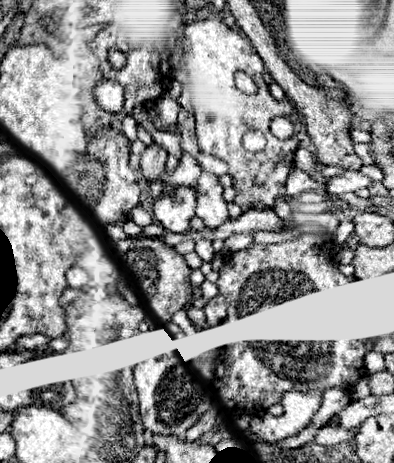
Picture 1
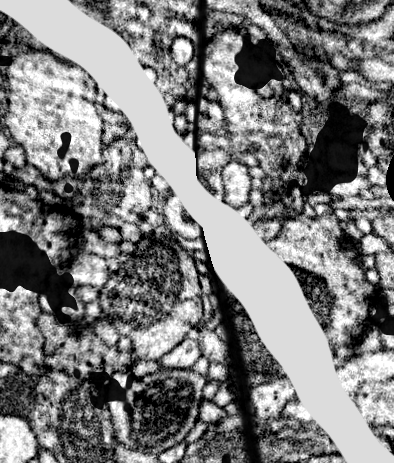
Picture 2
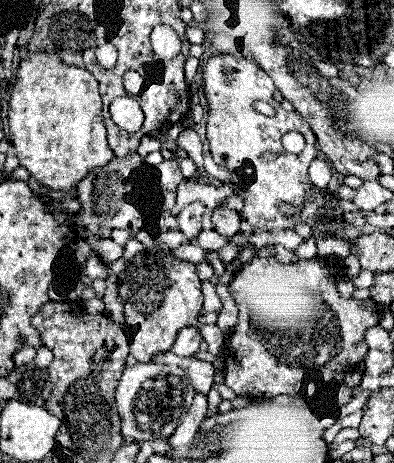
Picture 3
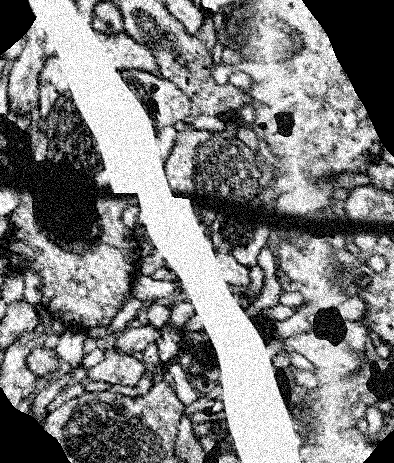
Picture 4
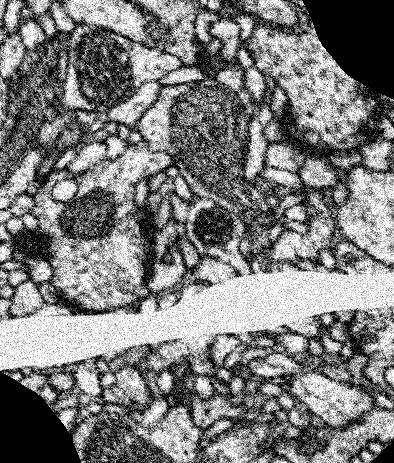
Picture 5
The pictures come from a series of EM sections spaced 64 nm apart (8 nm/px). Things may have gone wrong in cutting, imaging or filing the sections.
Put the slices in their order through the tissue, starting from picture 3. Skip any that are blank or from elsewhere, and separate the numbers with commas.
3, 1, 2, 4, 5

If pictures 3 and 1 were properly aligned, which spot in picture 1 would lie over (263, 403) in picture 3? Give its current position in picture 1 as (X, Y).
(250, 416)

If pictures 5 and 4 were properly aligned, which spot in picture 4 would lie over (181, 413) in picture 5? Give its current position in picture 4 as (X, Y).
(167, 387)

